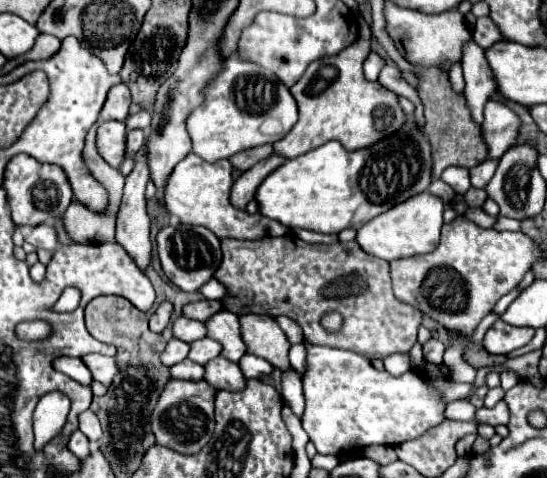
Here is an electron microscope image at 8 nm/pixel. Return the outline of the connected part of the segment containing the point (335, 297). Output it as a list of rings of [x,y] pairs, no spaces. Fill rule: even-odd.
[[[295,235],[289,237],[265,237],[259,241],[221,241],[223,261],[215,273],[215,279],[223,281],[229,289],[225,295],[225,305],[229,311],[241,313],[265,313],[271,317],[287,315],[289,319],[297,321],[303,329],[305,341],[313,345],[327,345],[337,349],[351,349],[357,353],[365,353],[371,357],[385,357],[389,353],[407,353],[413,343],[417,341],[417,327],[421,325],[423,313],[403,301],[399,301],[391,291],[389,279],[389,263],[377,257],[367,255],[355,241],[349,243],[333,243],[333,245],[309,245],[297,239]],[[337,311],[343,317],[343,325],[339,331],[327,331],[321,325],[325,313]]]

